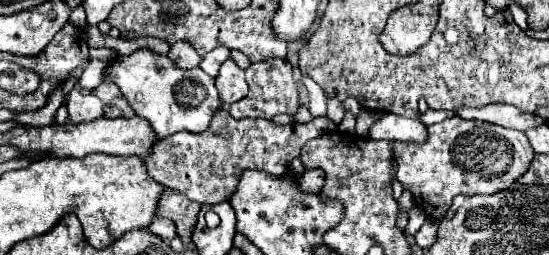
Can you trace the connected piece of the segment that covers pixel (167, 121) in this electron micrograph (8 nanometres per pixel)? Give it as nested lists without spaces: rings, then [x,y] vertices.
[[[136,50],[130,56],[118,56],[108,66],[106,74],[110,74],[118,84],[132,110],[150,122],[158,138],[172,136],[180,130],[204,132],[222,104],[214,86],[214,78],[210,78],[204,70],[182,70],[172,64],[168,56],[158,56],[150,50]]]

